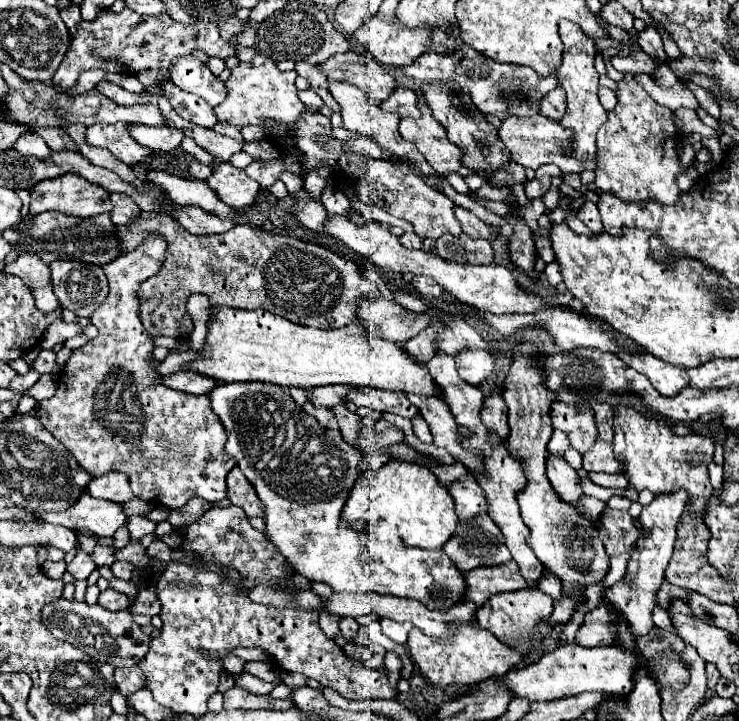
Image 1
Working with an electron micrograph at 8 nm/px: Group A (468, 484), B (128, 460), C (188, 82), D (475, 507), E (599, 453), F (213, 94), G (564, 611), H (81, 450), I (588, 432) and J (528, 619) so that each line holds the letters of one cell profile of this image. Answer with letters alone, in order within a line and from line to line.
A D
B H
C F
E
G
I
J

